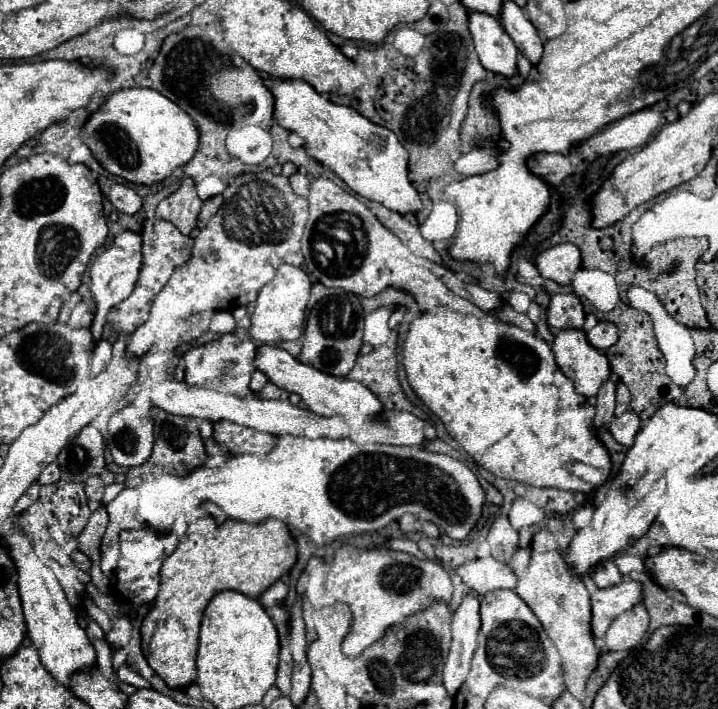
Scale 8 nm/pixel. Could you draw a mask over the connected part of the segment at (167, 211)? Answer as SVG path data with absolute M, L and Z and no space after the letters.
M184 180L184 184L164 198L158 208L154 210L154 218L166 220L172 226L176 226L182 234L190 234L196 226L196 216L200 212L200 198L194 192L194 186L190 180Z

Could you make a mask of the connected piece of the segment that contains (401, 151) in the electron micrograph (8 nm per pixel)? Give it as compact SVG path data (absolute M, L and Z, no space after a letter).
M266 82L276 98L276 120L286 130L300 134L306 140L306 150L318 162L326 164L336 176L358 196L374 200L402 216L418 214L424 202L416 186L408 178L408 152L396 134L384 126L372 124L348 106L332 104L322 98L308 82Z

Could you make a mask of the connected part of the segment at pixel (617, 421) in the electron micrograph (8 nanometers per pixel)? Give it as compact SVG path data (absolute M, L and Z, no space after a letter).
M626 410L622 416L616 416L616 418L612 420L610 432L612 432L612 436L614 436L620 444L632 446L634 436L636 436L640 424L642 424L640 418L638 418L632 410Z

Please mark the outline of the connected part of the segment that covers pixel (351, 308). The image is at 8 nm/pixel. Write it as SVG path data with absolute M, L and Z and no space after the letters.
M350 292L330 294L328 298L316 302L310 310L304 344L298 360L332 376L340 376L340 378L348 376L348 372L356 364L356 358L360 356L362 324L364 324L364 308L360 304L358 294L350 294Z

